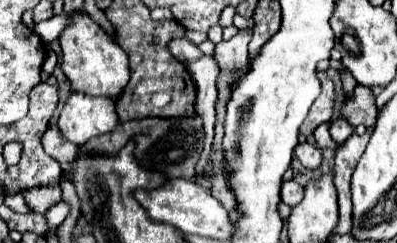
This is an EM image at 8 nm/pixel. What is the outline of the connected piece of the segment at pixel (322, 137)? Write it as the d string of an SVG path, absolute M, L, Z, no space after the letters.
M323 123L323 125L319 125L317 129L315 129L315 141L317 141L317 145L323 149L323 147L333 147L333 149L337 149L339 145L331 139L331 135L329 135L329 123Z

